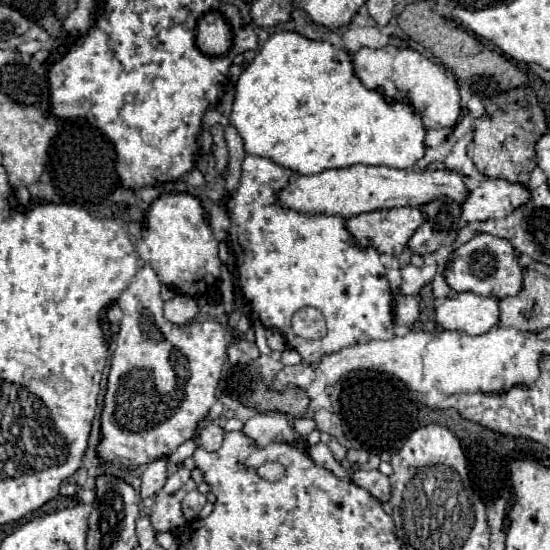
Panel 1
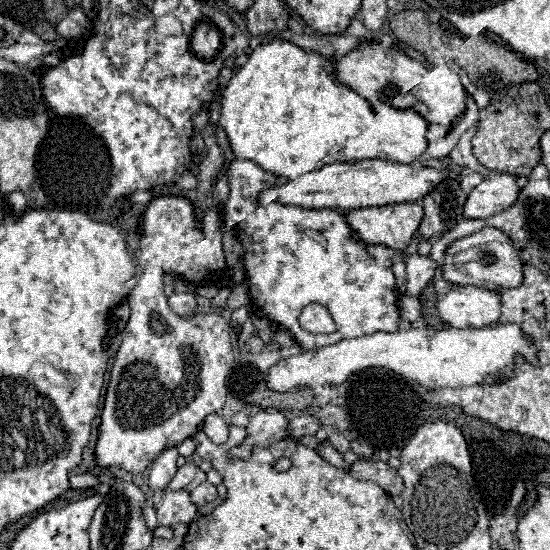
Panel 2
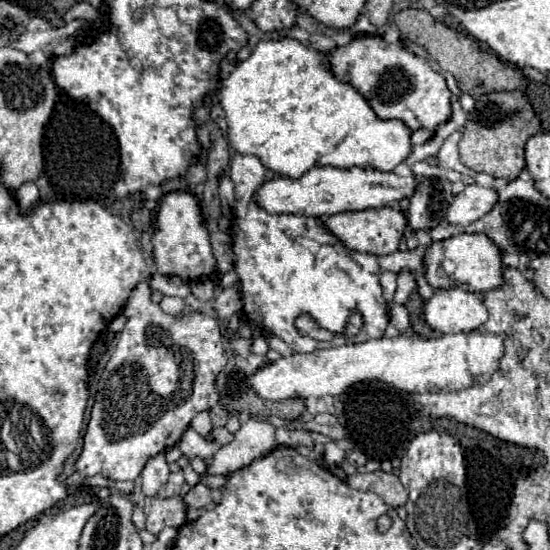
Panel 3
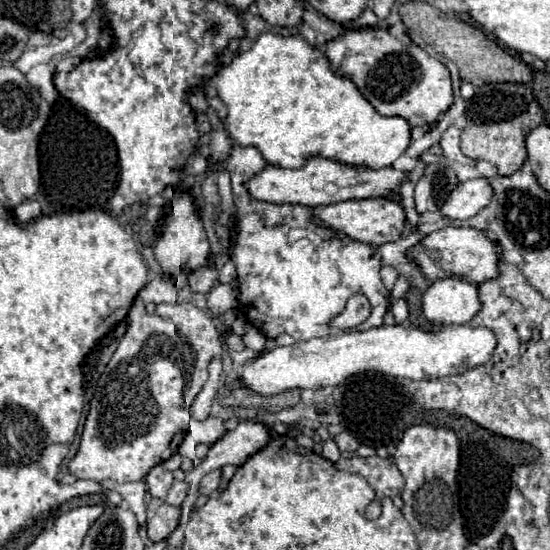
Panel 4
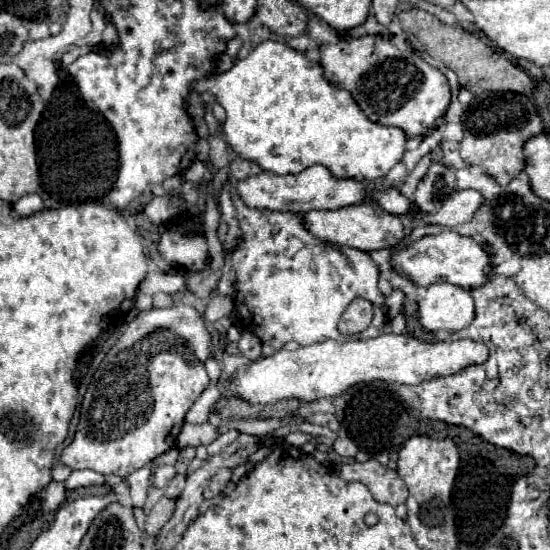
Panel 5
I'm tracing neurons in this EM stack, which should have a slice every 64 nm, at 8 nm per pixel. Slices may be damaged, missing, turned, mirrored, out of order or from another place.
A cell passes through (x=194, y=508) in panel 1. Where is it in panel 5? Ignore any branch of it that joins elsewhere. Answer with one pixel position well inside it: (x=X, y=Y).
(x=218, y=485)

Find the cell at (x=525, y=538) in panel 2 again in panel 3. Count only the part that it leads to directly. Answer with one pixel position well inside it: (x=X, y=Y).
(x=537, y=535)

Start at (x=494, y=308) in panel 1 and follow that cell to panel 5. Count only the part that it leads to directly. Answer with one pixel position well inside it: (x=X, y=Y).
(x=445, y=308)

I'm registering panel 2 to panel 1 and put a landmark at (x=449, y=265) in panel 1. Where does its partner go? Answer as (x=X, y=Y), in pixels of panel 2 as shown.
(x=456, y=260)

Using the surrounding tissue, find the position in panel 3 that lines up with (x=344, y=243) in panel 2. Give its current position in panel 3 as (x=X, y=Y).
(x=334, y=250)

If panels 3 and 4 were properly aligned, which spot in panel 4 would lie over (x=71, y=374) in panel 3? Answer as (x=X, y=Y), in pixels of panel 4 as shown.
(x=73, y=373)

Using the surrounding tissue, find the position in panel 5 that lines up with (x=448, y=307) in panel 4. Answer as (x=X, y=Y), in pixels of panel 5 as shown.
(x=448, y=315)

